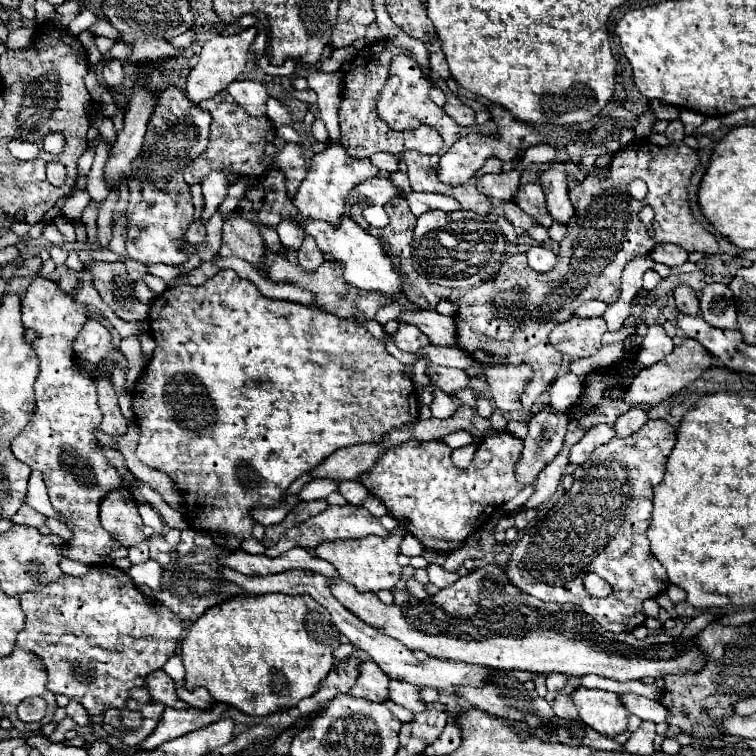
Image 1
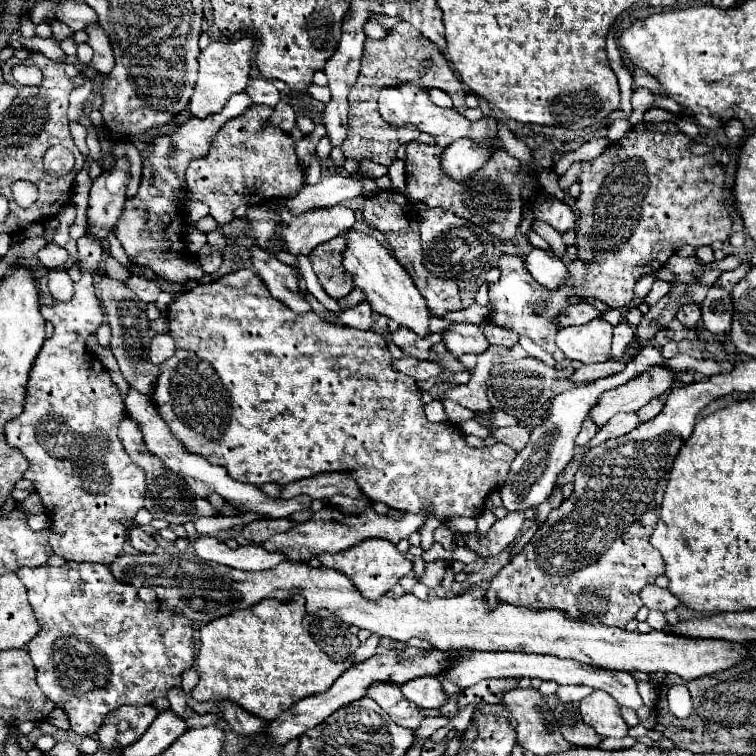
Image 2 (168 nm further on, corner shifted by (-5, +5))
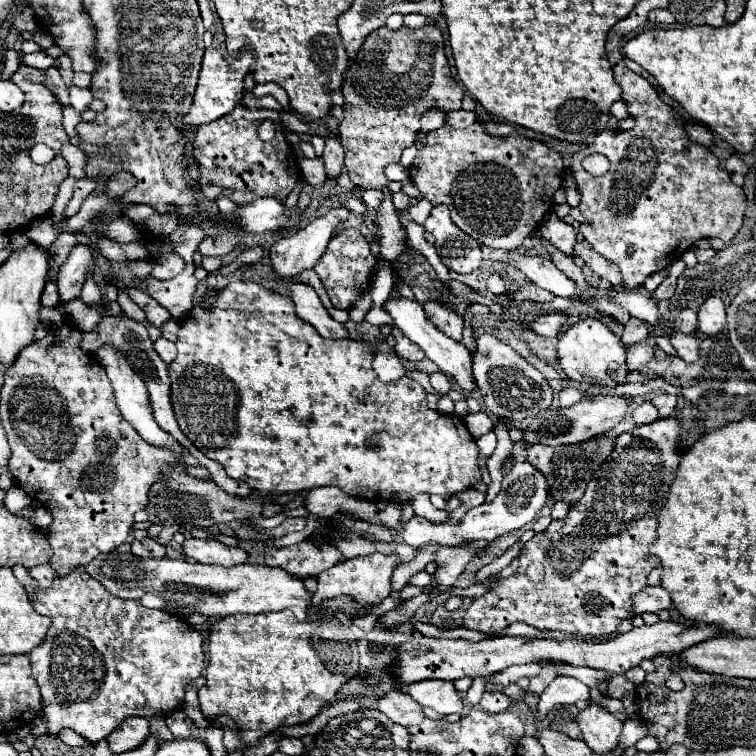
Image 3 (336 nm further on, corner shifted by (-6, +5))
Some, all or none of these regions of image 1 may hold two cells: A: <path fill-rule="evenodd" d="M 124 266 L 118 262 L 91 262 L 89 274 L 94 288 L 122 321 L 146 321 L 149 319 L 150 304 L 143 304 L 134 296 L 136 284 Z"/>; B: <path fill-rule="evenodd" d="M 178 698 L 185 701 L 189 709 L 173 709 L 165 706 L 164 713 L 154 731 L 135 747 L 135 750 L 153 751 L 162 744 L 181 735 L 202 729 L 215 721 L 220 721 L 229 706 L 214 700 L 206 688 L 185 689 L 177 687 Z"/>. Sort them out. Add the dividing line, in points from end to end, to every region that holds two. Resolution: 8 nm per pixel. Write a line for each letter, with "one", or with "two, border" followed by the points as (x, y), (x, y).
A: one
B: two, border (216, 702), (206, 710), (194, 706), (189, 707)

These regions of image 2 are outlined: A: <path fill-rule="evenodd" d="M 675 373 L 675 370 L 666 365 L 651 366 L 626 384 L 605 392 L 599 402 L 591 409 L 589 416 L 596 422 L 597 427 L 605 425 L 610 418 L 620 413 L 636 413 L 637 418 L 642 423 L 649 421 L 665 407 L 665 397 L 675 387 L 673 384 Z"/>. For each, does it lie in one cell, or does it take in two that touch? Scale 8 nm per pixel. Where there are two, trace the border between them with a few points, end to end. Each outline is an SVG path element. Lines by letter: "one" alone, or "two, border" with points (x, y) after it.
A: two, border (664, 398), (650, 399), (635, 412)

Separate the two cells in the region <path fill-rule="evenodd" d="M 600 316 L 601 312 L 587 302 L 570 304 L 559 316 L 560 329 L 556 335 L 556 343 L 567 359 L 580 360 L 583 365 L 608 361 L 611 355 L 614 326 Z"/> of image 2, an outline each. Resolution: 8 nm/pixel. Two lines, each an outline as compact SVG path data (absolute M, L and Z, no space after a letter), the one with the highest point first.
M587 302L570 304L559 316L559 327L582 325L601 316L601 312Z
M601 317L594 318L582 325L560 327L556 335L557 347L567 359L580 360L583 365L602 363L610 358L613 330L614 326Z

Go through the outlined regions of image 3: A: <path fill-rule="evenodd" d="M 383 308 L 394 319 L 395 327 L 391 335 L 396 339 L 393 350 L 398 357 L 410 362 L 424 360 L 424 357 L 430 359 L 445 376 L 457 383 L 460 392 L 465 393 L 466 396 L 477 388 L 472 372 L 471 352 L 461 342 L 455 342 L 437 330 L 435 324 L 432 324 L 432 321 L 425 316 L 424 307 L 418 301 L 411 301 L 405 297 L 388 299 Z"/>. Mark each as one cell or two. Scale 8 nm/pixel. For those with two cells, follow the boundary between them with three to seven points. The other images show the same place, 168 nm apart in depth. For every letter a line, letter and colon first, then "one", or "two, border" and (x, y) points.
A: two, border (395, 327), (416, 343), (425, 356)

